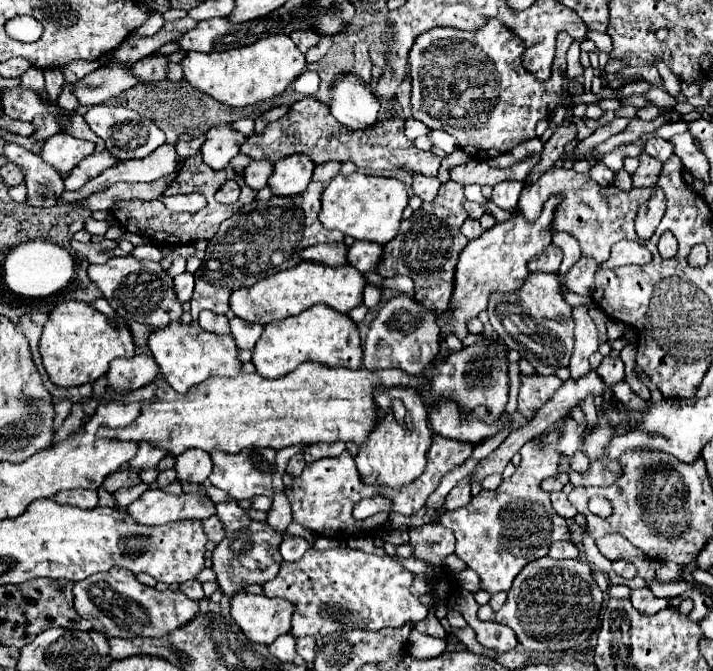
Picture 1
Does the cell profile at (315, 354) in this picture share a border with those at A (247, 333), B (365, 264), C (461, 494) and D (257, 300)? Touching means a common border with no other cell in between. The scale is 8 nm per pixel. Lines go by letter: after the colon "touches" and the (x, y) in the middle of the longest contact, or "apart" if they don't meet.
A: touches (259, 338)
B: apart
C: apart
D: touches (305, 310)

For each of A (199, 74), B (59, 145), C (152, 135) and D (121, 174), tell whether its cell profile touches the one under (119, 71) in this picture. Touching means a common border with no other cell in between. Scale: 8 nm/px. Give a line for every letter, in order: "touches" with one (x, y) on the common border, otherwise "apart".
A: apart
B: apart
C: touches (97, 104)
D: apart

